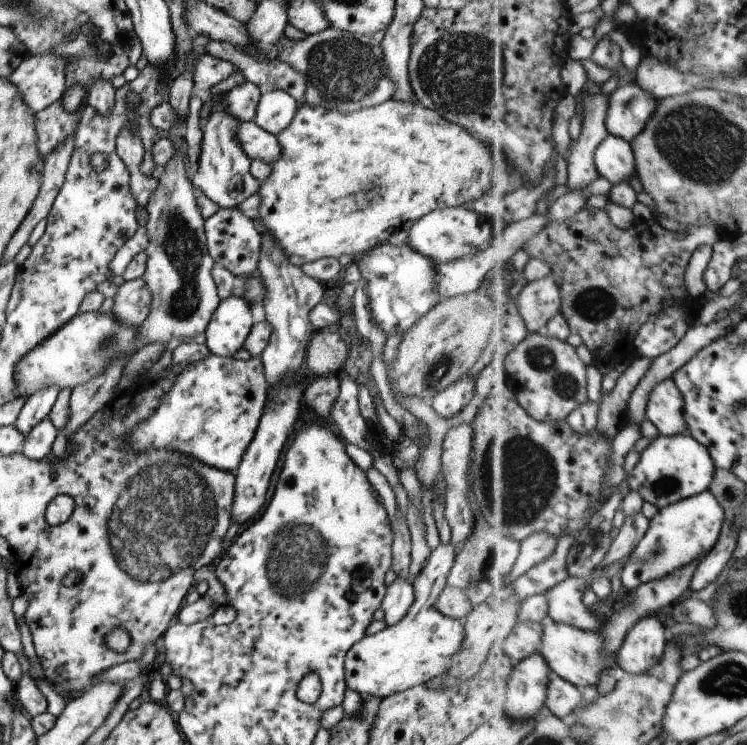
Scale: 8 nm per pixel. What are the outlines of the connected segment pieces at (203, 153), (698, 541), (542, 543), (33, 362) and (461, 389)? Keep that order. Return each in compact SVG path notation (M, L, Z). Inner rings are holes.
M226 93L214 95L212 100L208 120L202 129L202 148L200 148L198 168L194 170L194 177L191 181L210 200L216 202L220 209L236 209L238 204L242 204L246 198L250 198L260 190L261 182L252 176L250 172L252 160L242 150L242 146L236 138L236 128L242 124L242 121L228 114L228 110L224 106L224 96Z
M711 490L661 509L660 514L652 521L646 538L627 558L622 584L629 590L639 590L644 584L662 580L672 572L678 572L678 568L686 568L698 560L702 564L717 547L726 518L725 505Z
M542 530L542 532L534 532L534 536L530 536L528 540L521 543L520 558L514 567L514 572L507 579L511 586L514 586L514 582L521 576L528 574L534 566L538 566L538 564L550 558L558 548L559 538Z
M100 310L92 312L78 312L70 322L66 322L62 328L58 328L52 336L48 336L42 344L32 348L18 364L14 372L14 380L18 386L17 398L26 396L26 400L43 391L44 388L58 386L58 392L69 388L71 392L94 378L96 374L104 372L108 362L118 358L120 354L126 354L138 336L138 328L128 328L124 324L118 324L112 312L104 313Z
M464 376L454 384L440 390L432 401L432 408L442 418L452 418L462 410L468 402L478 401L478 387L474 378Z

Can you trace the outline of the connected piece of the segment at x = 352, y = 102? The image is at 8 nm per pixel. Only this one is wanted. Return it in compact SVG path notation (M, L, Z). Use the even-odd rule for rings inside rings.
M331 27L305 35L305 38L294 40L282 34L273 54L304 76L304 103L308 106L350 114L378 106L394 96L394 82L388 78L382 46L371 35L350 34Z

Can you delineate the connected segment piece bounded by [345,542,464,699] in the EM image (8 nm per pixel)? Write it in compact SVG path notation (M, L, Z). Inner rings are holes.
M439 544L431 551L421 573L412 579L415 602L406 616L373 636L359 640L345 656L345 683L362 698L378 696L385 699L396 692L408 690L416 684L426 683L447 671L452 656L464 646L464 620L444 616L436 610L436 600L447 585L457 550L454 544Z

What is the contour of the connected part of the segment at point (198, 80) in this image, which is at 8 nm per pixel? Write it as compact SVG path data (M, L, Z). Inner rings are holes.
M202 54L196 58L192 72L194 72L194 86L199 90L209 91L222 80L226 80L233 74L238 74L239 70L230 61Z

